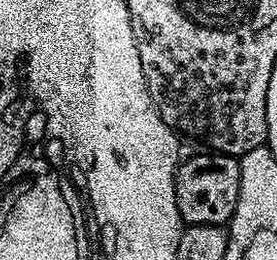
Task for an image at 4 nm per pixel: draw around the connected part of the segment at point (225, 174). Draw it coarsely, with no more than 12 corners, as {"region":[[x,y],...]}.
{"region":[[204,152],[177,167],[182,223],[225,226],[241,164]]}

